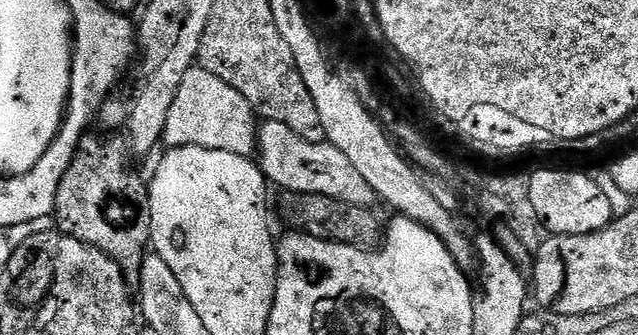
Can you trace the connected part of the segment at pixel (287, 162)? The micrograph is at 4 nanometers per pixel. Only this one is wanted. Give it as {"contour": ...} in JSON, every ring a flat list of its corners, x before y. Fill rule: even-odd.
{"contour":[[266,120,257,133,256,155,261,156,259,167,270,185,278,184,285,192,323,194,327,198,339,198,339,202,351,202,355,206,370,207,375,197,371,186,359,175,359,170,343,155,321,140,305,140,299,134,287,130,283,122]]}

